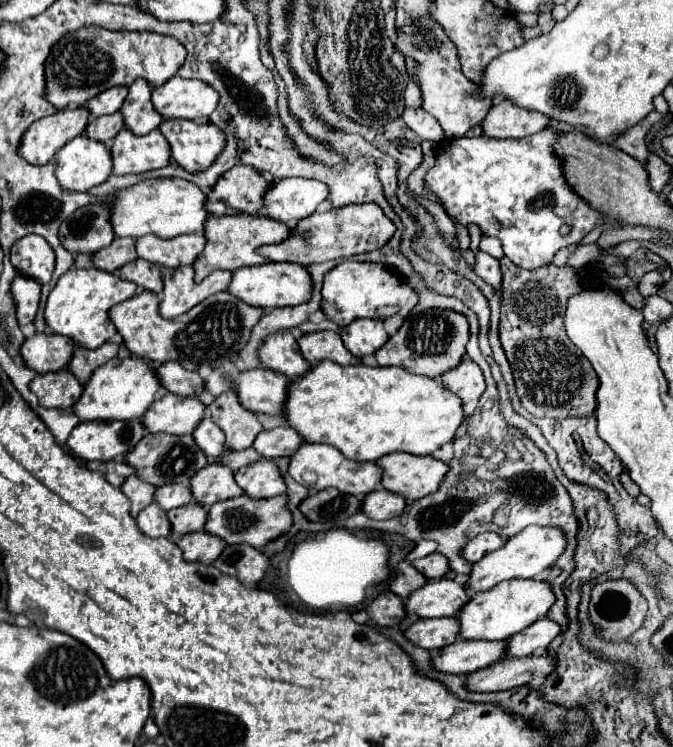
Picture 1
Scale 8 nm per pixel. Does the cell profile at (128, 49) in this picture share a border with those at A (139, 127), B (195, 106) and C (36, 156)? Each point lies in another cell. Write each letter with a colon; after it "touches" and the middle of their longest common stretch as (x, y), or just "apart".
A: touches (142, 79)
B: touches (164, 82)
C: touches (70, 108)

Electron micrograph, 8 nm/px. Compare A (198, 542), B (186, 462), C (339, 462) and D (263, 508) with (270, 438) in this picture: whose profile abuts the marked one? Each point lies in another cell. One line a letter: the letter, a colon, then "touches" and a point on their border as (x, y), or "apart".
A: apart
B: apart
C: touches (295, 450)
D: apart

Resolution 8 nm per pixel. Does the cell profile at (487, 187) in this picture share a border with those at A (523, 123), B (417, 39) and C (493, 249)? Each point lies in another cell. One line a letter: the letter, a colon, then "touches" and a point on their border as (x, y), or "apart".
A: touches (512, 138)
B: touches (455, 137)
C: touches (498, 240)

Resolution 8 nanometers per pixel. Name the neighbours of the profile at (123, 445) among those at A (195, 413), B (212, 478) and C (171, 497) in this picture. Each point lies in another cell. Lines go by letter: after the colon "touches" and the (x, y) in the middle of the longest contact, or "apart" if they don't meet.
A: touches (142, 425)
B: apart
C: apart

